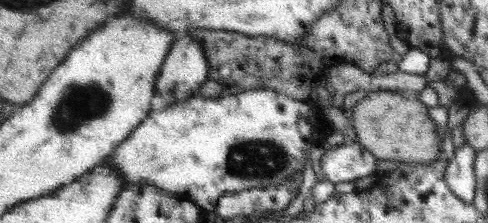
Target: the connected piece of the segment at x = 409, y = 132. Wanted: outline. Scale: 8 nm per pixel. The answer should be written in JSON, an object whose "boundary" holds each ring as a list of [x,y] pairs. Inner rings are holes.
{"boundary":[[[380,89],[368,92],[368,95],[359,101],[352,112],[352,123],[356,133],[357,142],[367,148],[377,160],[400,161],[401,163],[426,164],[438,160],[438,155],[443,159],[444,153],[438,149],[438,135],[434,129],[434,122],[428,117],[428,109],[423,102],[416,98],[404,97],[396,90]]]}

